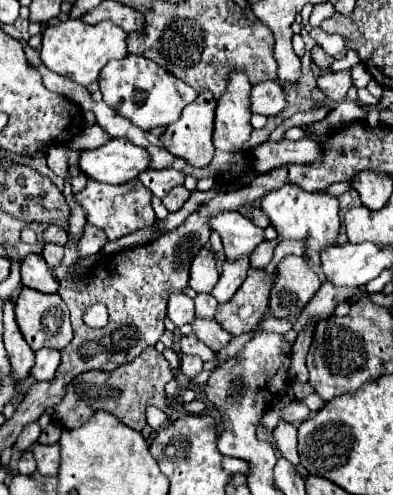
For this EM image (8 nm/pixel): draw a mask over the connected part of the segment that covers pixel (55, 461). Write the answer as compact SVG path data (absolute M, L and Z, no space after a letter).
M33 445L33 455L37 461L37 471L49 477L55 477L59 473L61 465L61 447L59 445Z

